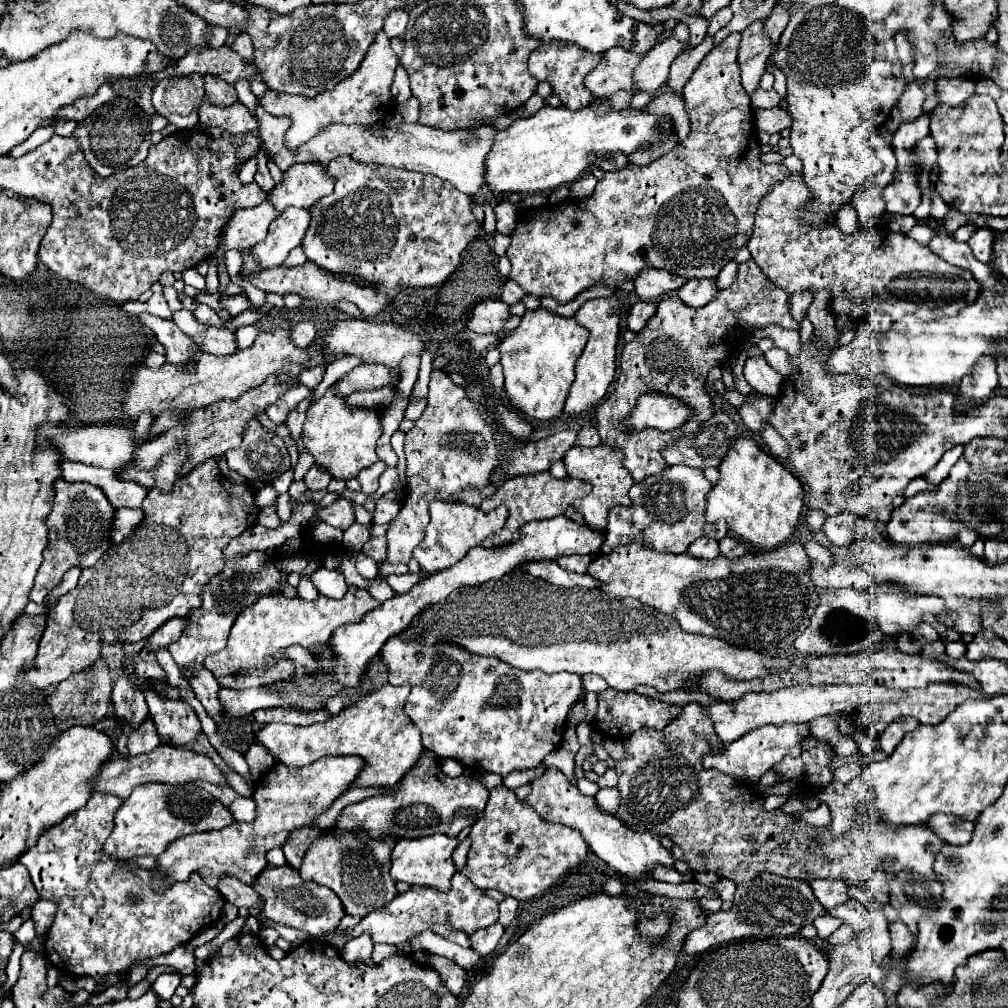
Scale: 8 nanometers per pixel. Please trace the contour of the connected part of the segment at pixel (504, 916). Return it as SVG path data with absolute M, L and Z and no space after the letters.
M507 896L501 904L499 904L499 924L503 924L503 926L507 926L513 918L515 918L515 914L517 914L517 900L515 898L511 898L511 896Z

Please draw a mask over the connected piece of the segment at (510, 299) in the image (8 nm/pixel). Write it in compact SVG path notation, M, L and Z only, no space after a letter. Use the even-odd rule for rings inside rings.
M507 280L507 282L505 282L503 294L501 294L501 300L503 300L503 302L507 302L509 306L513 306L513 304L519 304L523 296L525 296L525 292L523 292L513 280Z

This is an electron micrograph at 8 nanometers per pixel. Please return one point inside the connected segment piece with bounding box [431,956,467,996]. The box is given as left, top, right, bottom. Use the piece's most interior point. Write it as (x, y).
(454, 977)

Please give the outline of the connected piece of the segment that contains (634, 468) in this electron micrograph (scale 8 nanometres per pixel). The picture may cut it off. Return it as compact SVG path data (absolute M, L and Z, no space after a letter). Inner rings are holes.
M747 260L739 264L737 282L731 288L721 290L715 300L703 308L691 308L677 296L663 296L663 300L657 302L657 312L647 322L647 326L639 330L631 342L625 344L619 360L615 390L607 402L597 408L595 418L591 420L603 444L623 450L625 468L631 472L635 482L643 482L647 476L667 470L669 466L663 460L661 450L687 432L695 432L699 424L707 422L711 414L715 414L713 402L705 390L705 380L715 366L729 368L731 358L741 350L747 332L755 332L771 324L787 330L799 328L799 324L787 312L787 300L789 294L769 282L769 278L763 276L761 268L753 260ZM643 392L667 392L667 396L683 400L683 404L691 408L691 418L675 428L675 432L621 430L621 422L631 416L635 400L639 400Z

